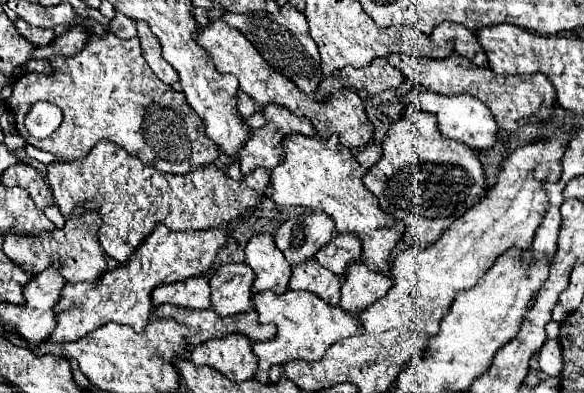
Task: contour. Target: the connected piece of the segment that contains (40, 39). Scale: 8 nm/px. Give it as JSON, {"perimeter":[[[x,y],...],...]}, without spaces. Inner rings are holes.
{"perimeter":[[[18,19],[16,23],[16,29],[18,33],[28,39],[32,45],[38,45],[38,47],[44,47],[44,45],[50,45],[54,41],[54,31],[52,29],[42,29],[42,27],[34,27],[34,25],[28,25],[24,19]]]}

